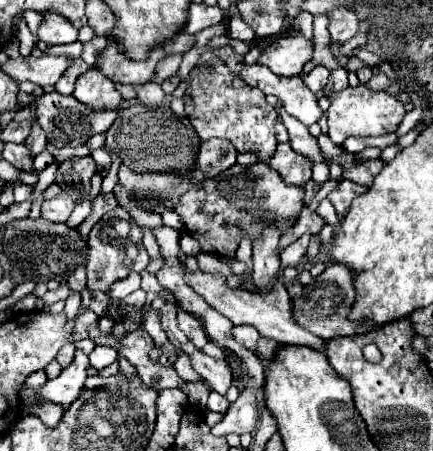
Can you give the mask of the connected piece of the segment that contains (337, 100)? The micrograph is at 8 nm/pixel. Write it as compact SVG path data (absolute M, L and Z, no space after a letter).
M356 86L356 88L346 88L342 92L328 92L326 96L330 96L332 100L332 106L330 110L326 112L326 118L328 118L328 126L330 126L330 140L338 146L342 146L342 142L348 138L348 136L384 136L384 134L390 134L394 132L406 110L402 106L402 102L388 94L388 92L374 92L374 90L368 90L366 86Z

